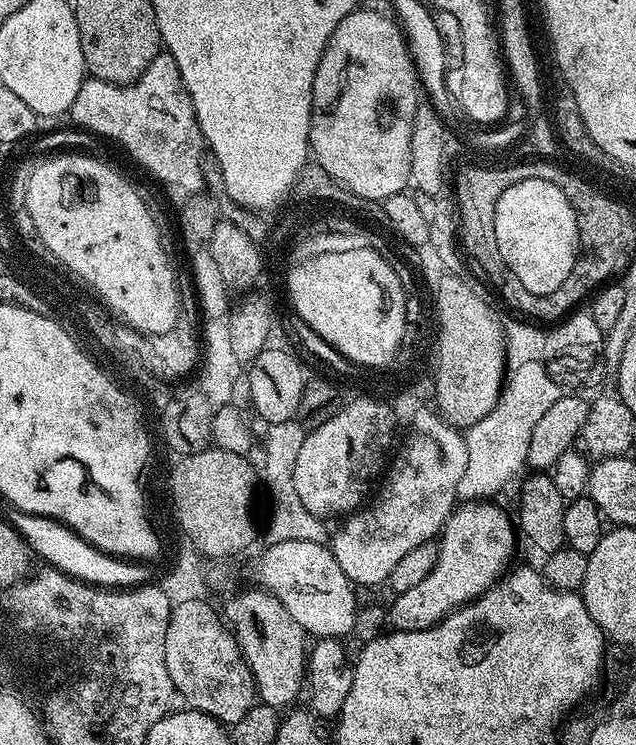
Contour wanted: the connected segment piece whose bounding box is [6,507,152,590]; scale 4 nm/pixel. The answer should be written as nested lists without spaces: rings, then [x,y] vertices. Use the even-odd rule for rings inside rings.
[[[9,507],[6,518],[16,529],[31,551],[47,565],[59,569],[73,579],[95,587],[115,588],[122,590],[129,587],[137,587],[147,583],[152,576],[150,564],[137,562],[124,558],[114,557],[111,553],[101,552],[87,541],[81,539],[71,528],[61,524],[59,520],[52,520],[47,516],[38,516],[30,512],[24,512],[18,508]]]

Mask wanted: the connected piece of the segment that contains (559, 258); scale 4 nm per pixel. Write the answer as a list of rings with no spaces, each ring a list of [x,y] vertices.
[[[538,175],[525,181],[514,182],[507,190],[502,190],[502,198],[494,206],[494,238],[496,239],[496,255],[506,262],[509,272],[530,290],[530,294],[540,297],[549,296],[558,290],[570,278],[570,270],[574,270],[574,262],[580,254],[581,221],[572,208],[572,203],[558,190],[554,182],[543,181]]]

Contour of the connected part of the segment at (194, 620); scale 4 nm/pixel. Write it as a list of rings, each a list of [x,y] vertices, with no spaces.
[[[207,599],[185,602],[173,607],[166,630],[166,670],[170,670],[170,682],[175,695],[185,700],[189,709],[213,716],[225,726],[239,722],[258,702],[254,674],[238,646],[236,636],[228,627],[223,615],[208,605]]]

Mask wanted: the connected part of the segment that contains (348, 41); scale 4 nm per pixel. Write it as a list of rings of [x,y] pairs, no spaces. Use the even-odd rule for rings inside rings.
[[[355,8],[334,30],[322,58],[312,87],[311,159],[319,171],[331,176],[346,191],[358,198],[383,202],[390,194],[404,192],[412,178],[410,138],[416,112],[422,106],[422,88],[408,49],[404,29],[387,11]]]

